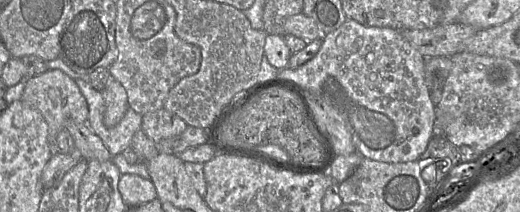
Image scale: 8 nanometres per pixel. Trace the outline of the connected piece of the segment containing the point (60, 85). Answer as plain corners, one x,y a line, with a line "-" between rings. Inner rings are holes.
58,69
25,79
25,87
21,100
41,113
48,125
48,143
52,154
58,153
56,136
65,128
65,121
73,119
79,123
87,123
88,105
76,82

